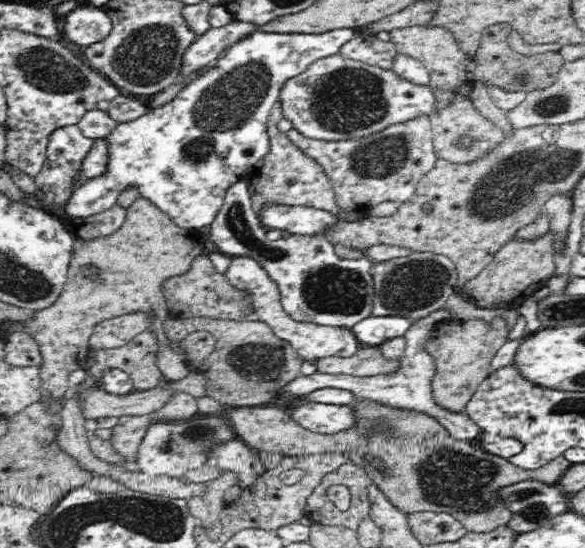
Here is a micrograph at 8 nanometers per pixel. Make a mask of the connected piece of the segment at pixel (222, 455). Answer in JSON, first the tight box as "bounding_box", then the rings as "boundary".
{"bounding_box":[207,439,265,489],"boundary":[[[241,439],[227,441],[209,453],[207,464],[229,470],[237,474],[238,486],[249,489],[263,472],[265,465],[257,459],[256,451]]]}

